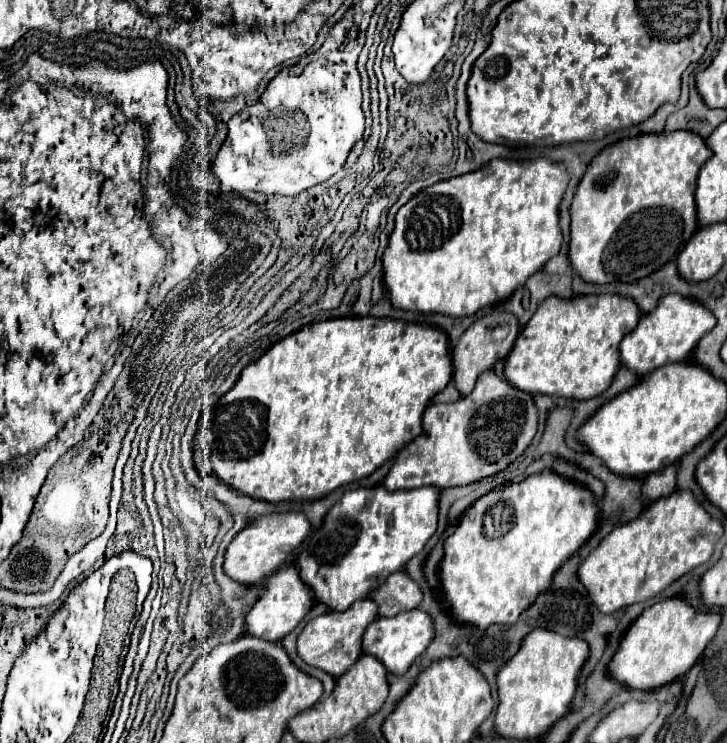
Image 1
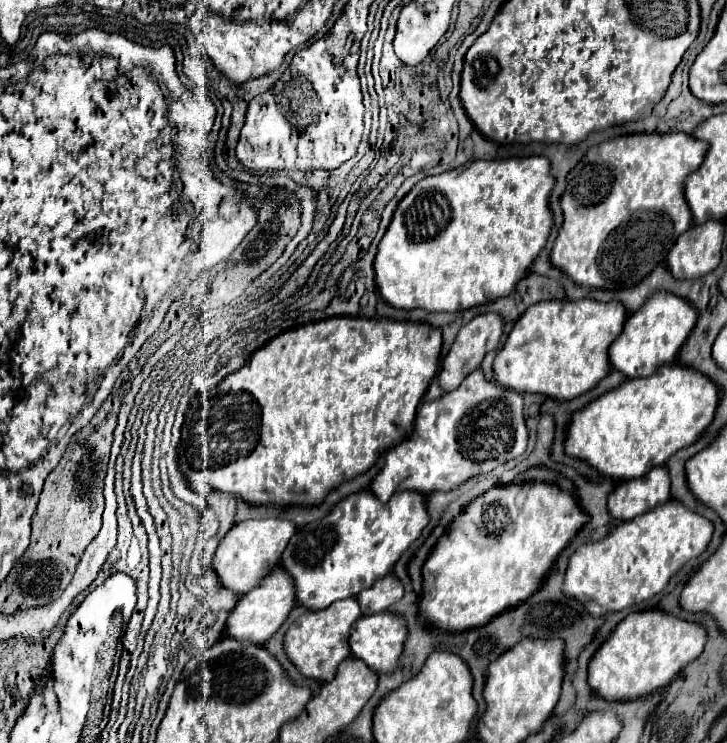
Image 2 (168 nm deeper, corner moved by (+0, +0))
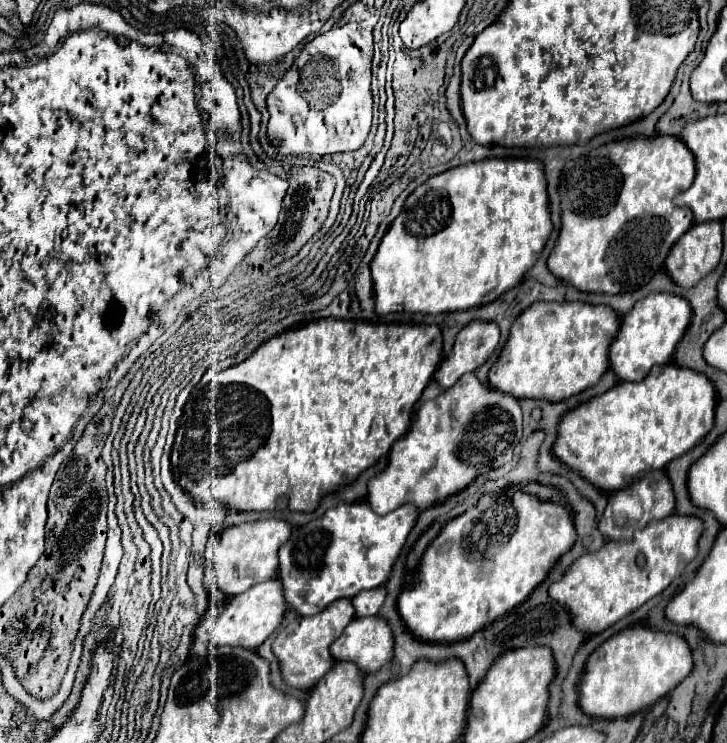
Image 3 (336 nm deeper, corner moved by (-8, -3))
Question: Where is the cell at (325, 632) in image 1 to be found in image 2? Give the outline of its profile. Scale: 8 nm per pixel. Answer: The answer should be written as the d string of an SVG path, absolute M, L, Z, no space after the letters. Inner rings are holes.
M337 600L337 604L331 604L323 610L305 612L299 616L285 632L283 638L283 650L287 658L295 664L301 676L313 678L319 682L333 680L337 666L349 656L349 628L351 624L361 616L357 600Z

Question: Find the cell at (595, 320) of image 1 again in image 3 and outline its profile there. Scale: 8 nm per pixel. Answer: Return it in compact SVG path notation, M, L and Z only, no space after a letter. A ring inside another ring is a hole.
M537 301L515 319L509 341L503 347L497 363L489 371L489 383L491 387L509 393L515 399L529 397L529 399L545 399L551 403L565 401L571 395L577 395L599 383L603 373L609 369L609 347L615 341L619 327L621 327L619 315L605 305L589 305L579 301L575 303Z

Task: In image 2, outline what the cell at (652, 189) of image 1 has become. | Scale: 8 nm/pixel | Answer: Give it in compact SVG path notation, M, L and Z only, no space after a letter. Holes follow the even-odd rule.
M675 132L675 134L627 134L627 136L617 136L613 140L601 142L599 146L593 146L585 152L585 156L579 160L579 164L567 174L567 188L561 194L561 208L563 208L563 224L559 228L559 236L553 244L551 250L551 264L559 270L565 270L565 274L579 286L591 286L591 288L607 288L607 290L623 290L623 288L631 288L637 282L641 282L657 264L665 262L669 248L675 244L677 236L681 236L689 226L691 226L691 210L685 202L683 196L683 182L685 178L695 172L701 164L701 160L705 158L705 150L707 144L701 140L695 140L691 136L685 136L683 132Z

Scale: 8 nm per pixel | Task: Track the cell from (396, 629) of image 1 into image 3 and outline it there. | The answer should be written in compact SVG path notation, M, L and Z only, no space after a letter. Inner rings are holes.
M375 615L369 619L355 617L345 633L333 643L331 651L337 661L353 661L369 675L391 663L393 647L395 637L389 623Z

